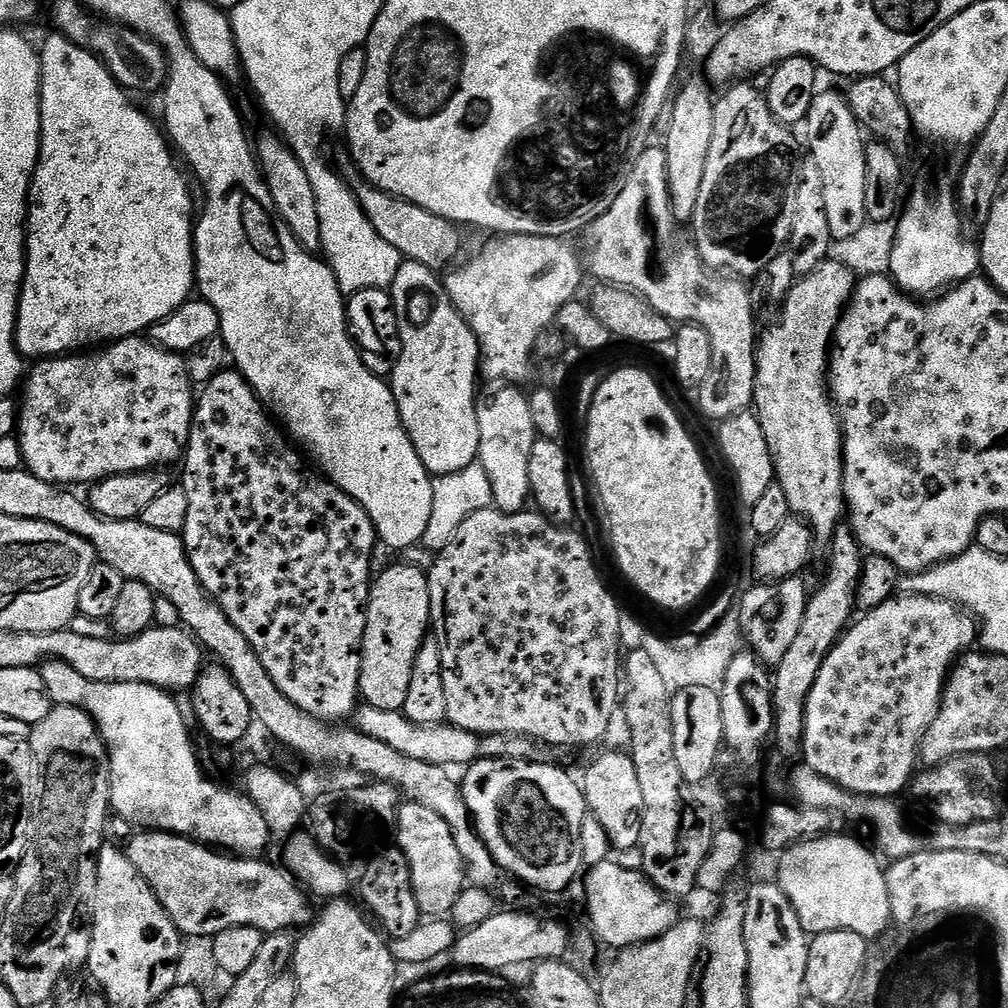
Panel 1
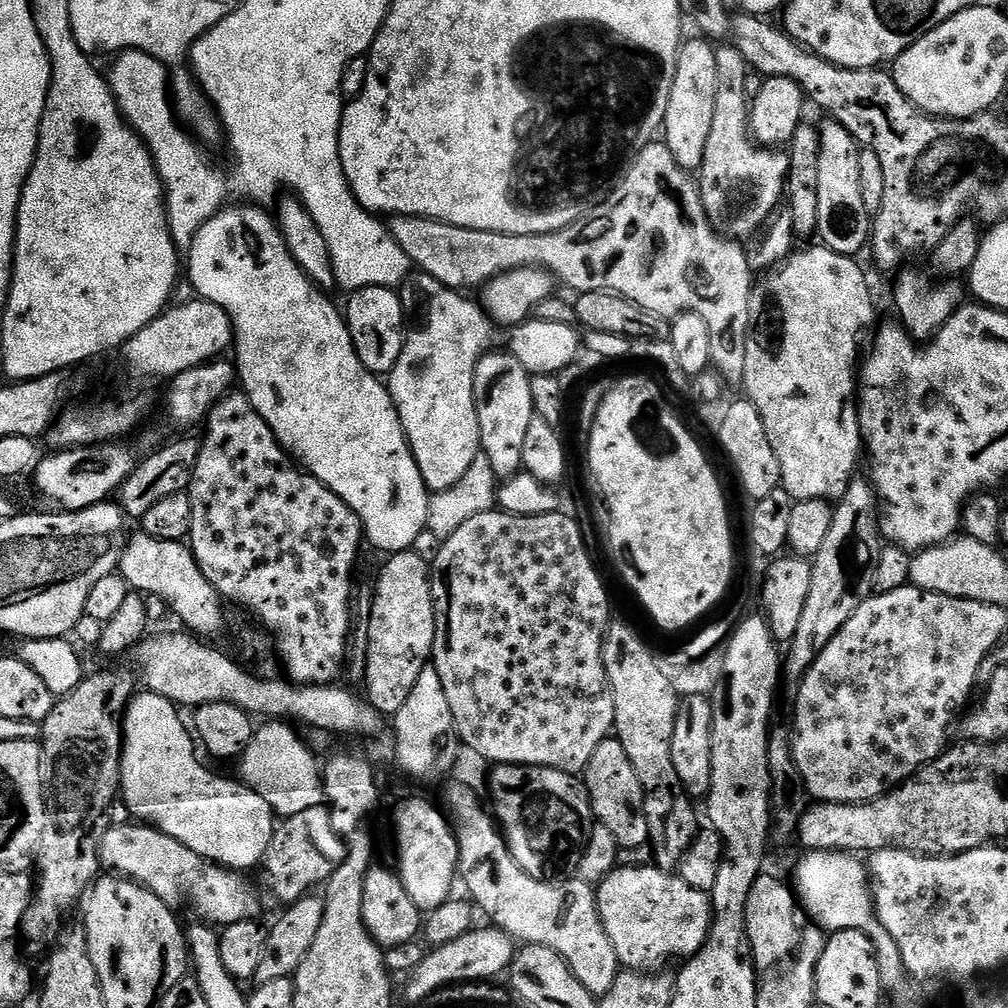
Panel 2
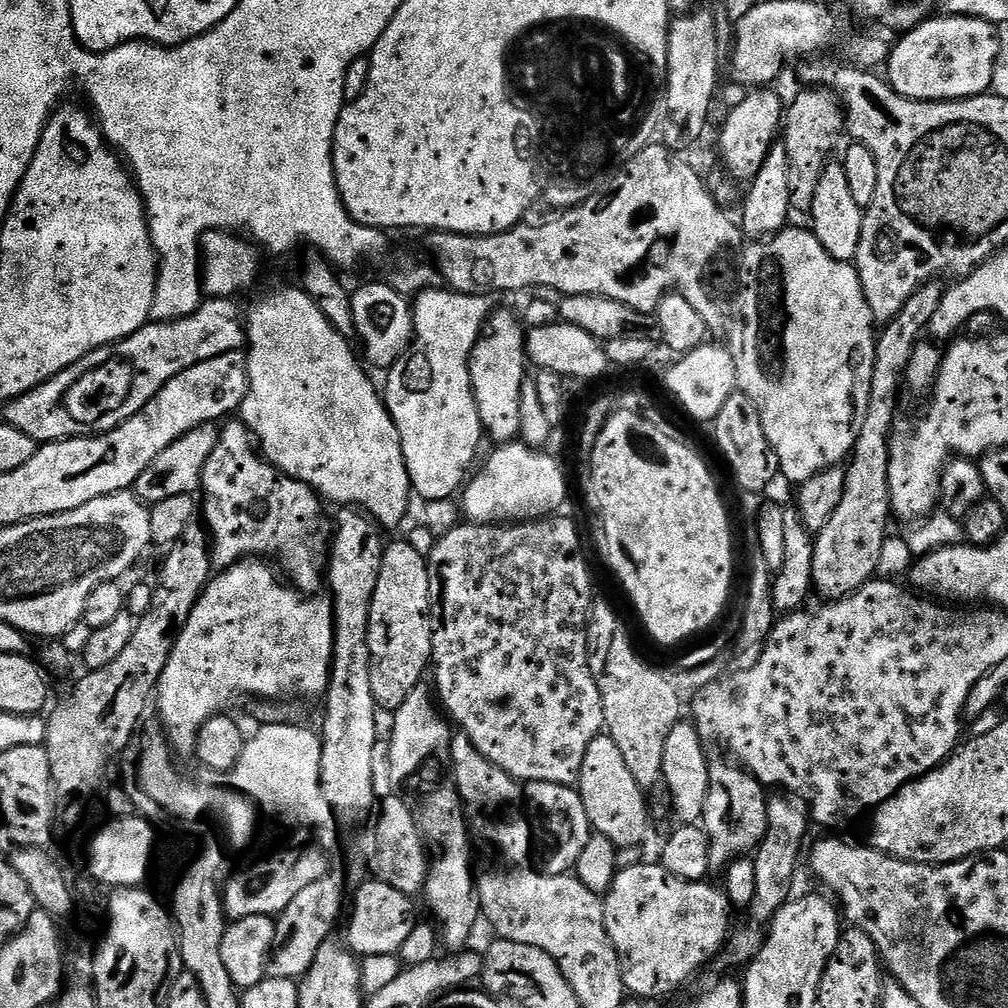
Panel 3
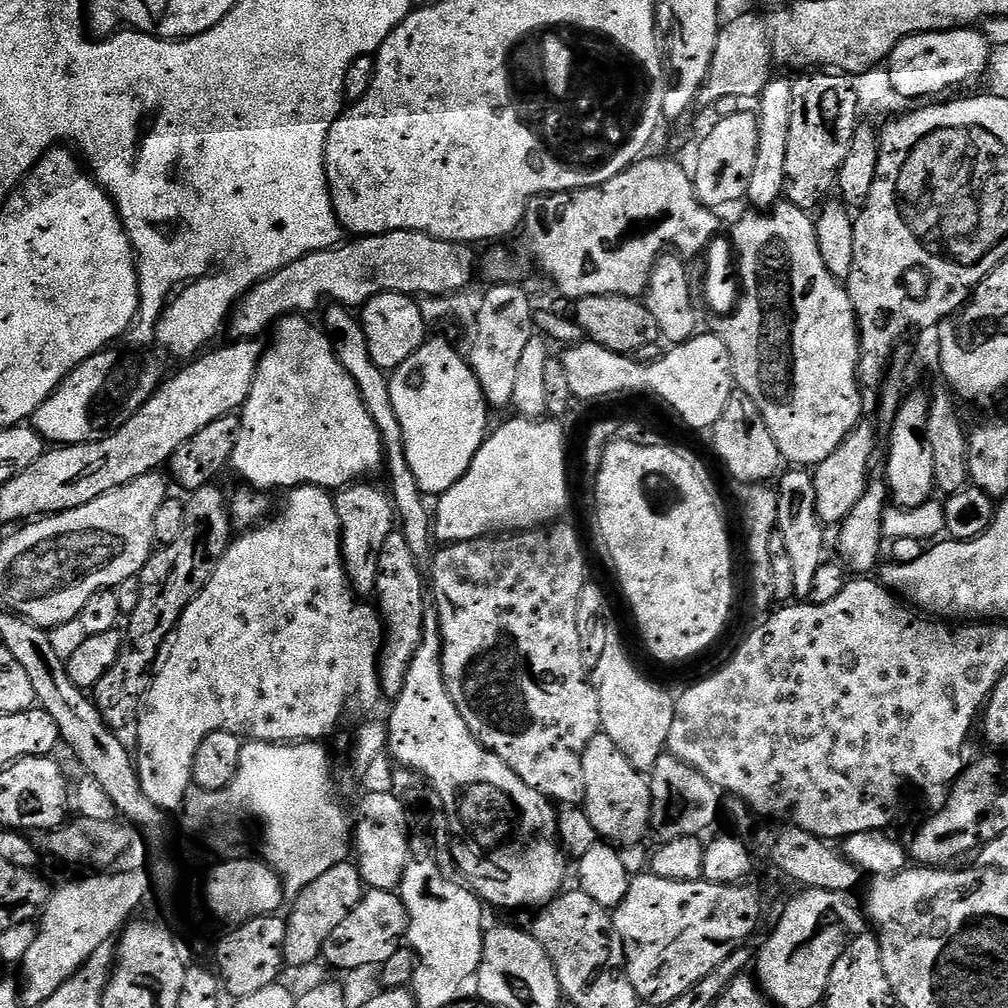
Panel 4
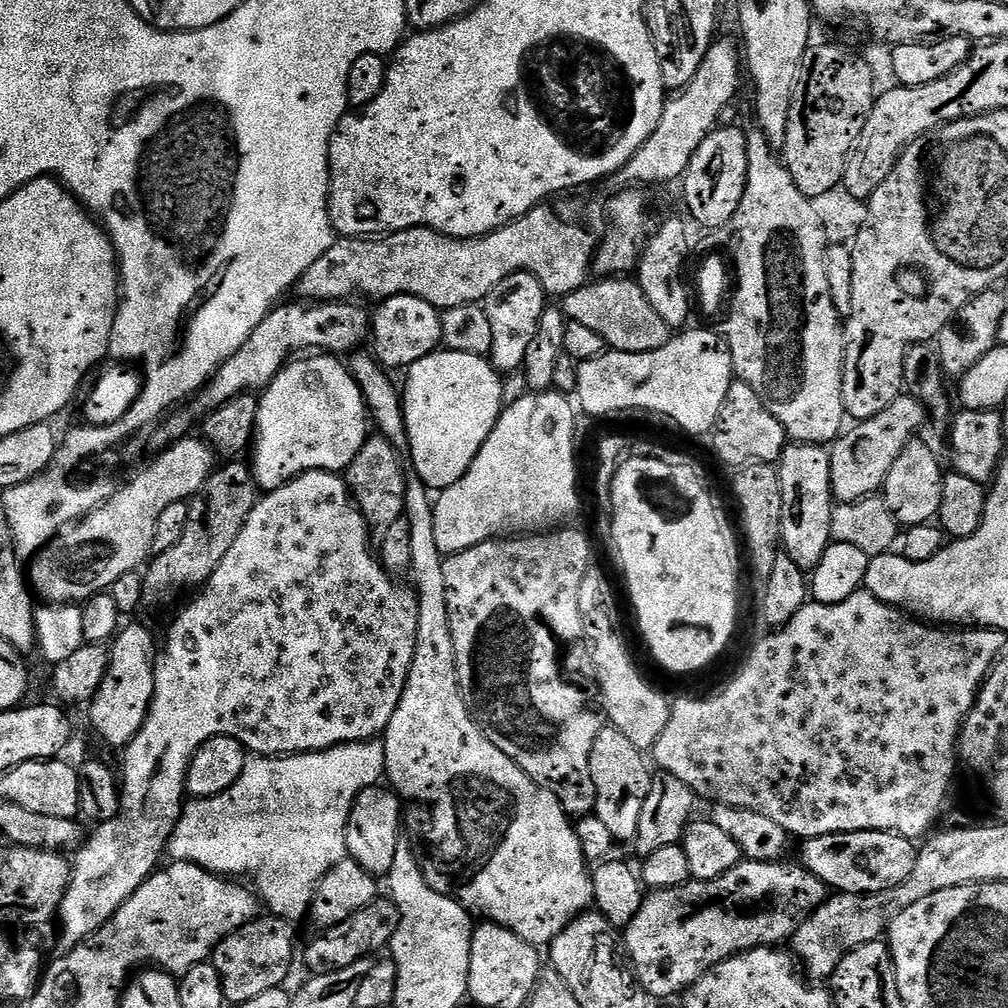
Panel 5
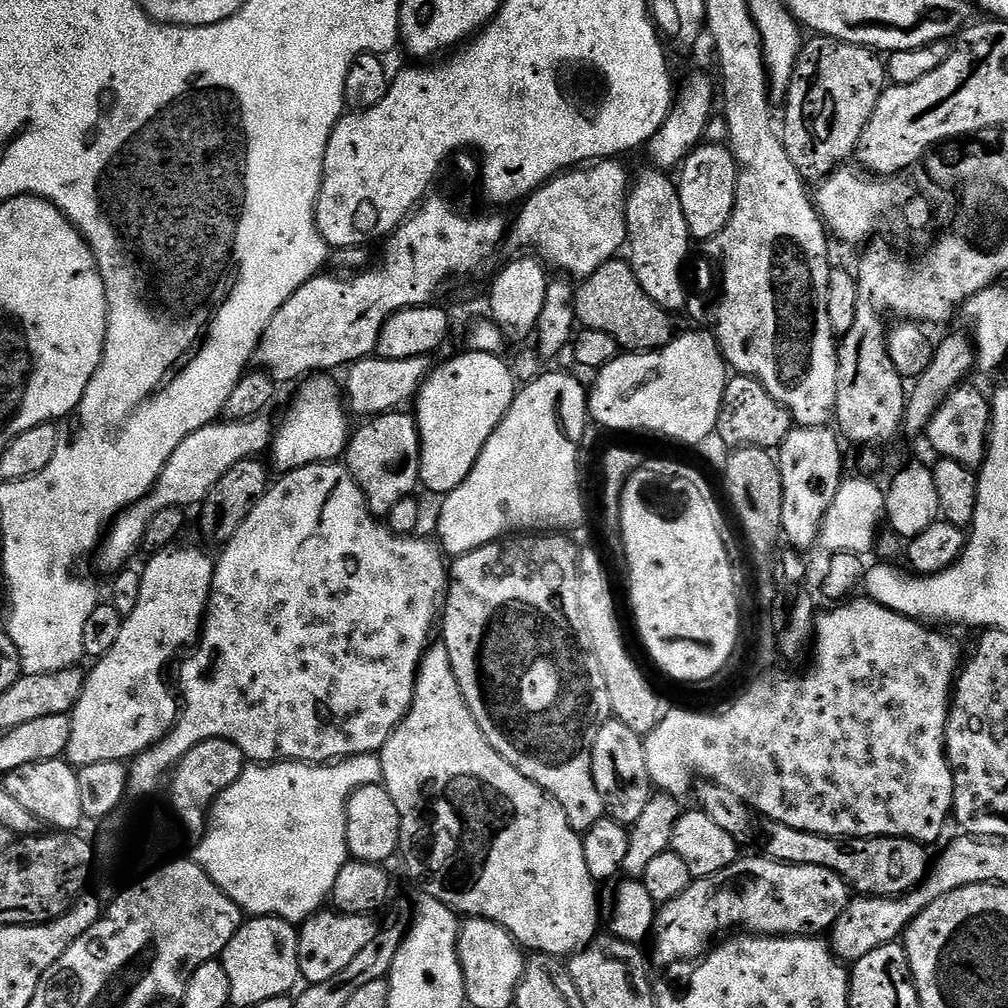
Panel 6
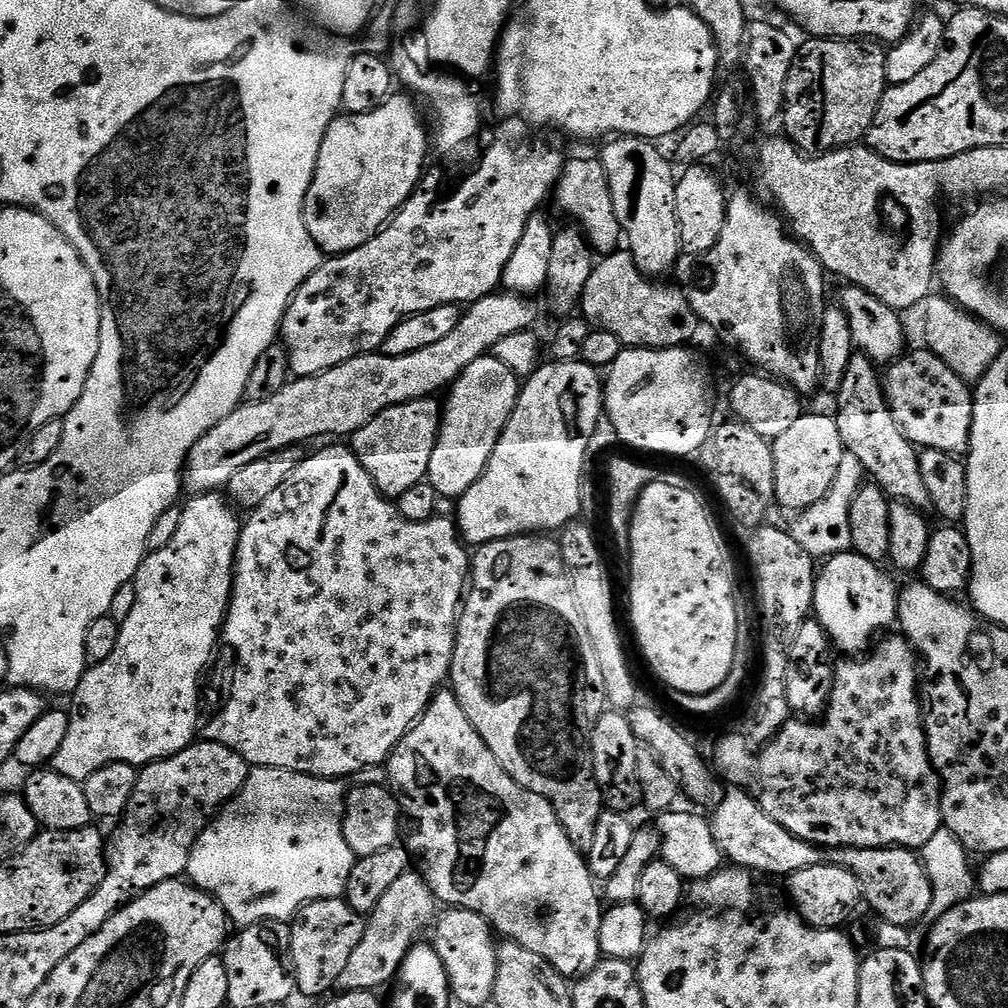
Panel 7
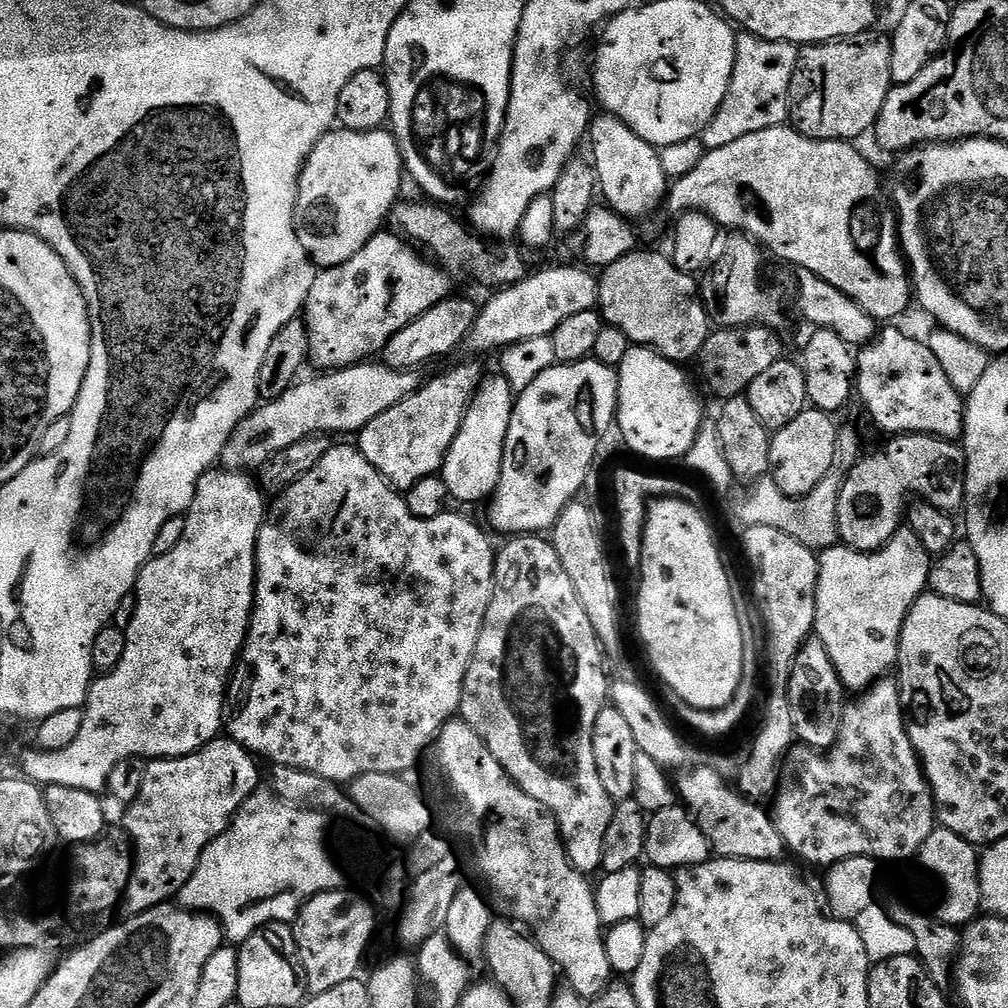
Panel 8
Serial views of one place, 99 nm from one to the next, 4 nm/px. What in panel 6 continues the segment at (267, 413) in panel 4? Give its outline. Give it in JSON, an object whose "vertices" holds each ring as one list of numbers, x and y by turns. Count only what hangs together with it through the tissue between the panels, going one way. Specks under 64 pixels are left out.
{"vertices":[[313,374,307,377,299,385,301,388,296,392,292,409,275,429,270,457,273,460,271,463,276,463,281,473,293,472,295,468,305,468,311,464,339,461,348,447,350,427,348,428,346,400,341,385,339,388,328,376,331,375]]}

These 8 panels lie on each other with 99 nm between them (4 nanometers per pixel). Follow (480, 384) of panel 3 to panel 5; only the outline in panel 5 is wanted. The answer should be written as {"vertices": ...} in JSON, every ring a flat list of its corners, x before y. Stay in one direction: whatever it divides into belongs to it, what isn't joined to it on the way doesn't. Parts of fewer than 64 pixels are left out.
{"vertices":[[525,272,510,274,506,282,498,282,498,286,494,286,488,299,483,301,482,307,490,322,493,339,490,359,493,368,501,374,519,373,524,367,526,349,529,348,530,341,534,339,538,322,546,307,546,293,542,290,538,278]]}

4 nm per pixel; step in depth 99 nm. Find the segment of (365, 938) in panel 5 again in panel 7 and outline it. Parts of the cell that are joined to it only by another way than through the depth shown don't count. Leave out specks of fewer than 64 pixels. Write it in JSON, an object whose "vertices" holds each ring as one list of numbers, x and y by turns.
{"vertices":[[344,898,312,900,300,907,299,912,291,919,290,927,290,950,294,958,299,995,327,997,336,988,338,974,346,970,346,962,350,962,350,956,362,942,365,917,354,911]]}

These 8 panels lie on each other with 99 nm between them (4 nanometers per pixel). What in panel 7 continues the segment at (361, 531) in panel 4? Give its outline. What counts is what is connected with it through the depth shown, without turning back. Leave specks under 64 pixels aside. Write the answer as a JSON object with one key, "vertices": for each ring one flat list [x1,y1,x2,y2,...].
{"vertices":[[439,399,415,400,402,406,390,406,390,410,382,410,378,418,366,422,362,430,352,433,350,437,352,452,358,458,358,462,362,462,362,470,370,474,374,486,378,486,383,496,399,498,402,494,406,494,406,490,410,490,410,486,425,483,430,466,430,454,434,454,434,446,440,433,441,419,442,404]]}

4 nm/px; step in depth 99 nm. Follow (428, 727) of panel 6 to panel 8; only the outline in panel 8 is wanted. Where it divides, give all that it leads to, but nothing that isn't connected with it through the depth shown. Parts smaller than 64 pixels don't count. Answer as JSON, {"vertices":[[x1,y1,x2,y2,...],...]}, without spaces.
{"vertices":[[453,718,441,728,426,753,426,760,432,763,432,772,440,779,440,788,448,795,448,808,452,811,448,816,449,822,456,824,457,830,472,843,472,864,484,879,483,887,490,896,492,891,495,907,499,911,501,908,504,911,501,913,507,914,531,933,536,945,556,964,563,979,564,976,568,979,567,987,571,991,578,993,586,1002,595,1000,614,980,610,958,606,958,606,928,598,914,593,885,588,885,589,877,568,861,566,845,555,819,508,777,498,758,490,754,480,735,463,718]]}

